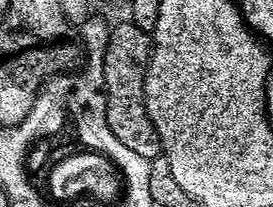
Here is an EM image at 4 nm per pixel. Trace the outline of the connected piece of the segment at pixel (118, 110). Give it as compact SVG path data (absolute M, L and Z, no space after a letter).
M125 19L122 25L112 26L103 59L103 79L107 107L107 123L123 147L135 151L135 155L147 158L162 156L161 140L149 118L145 106L147 86L145 74L149 72L149 57L153 53L150 34L144 33L133 22Z

